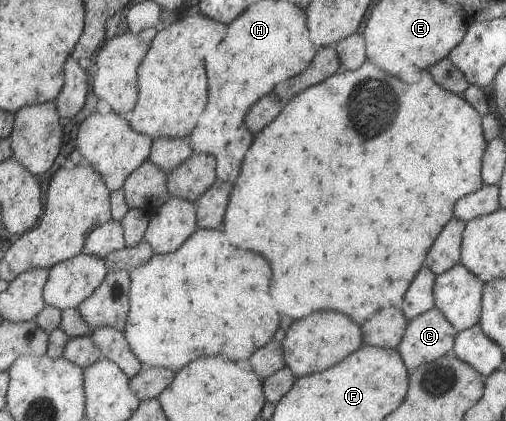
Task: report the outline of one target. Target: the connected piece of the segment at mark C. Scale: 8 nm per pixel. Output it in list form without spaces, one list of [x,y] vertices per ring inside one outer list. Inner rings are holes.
[[[435,308],[408,320],[402,341],[396,347],[407,372],[451,353],[456,333]]]

